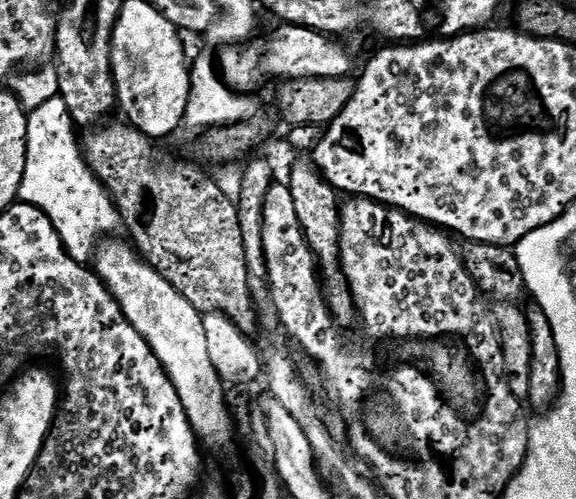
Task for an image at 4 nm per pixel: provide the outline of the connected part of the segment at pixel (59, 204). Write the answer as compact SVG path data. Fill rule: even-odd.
M60 96L29 112L27 121L26 170L19 186L19 200L42 209L51 219L70 257L79 263L93 260L100 238L121 228L120 213L87 165L76 126Z

